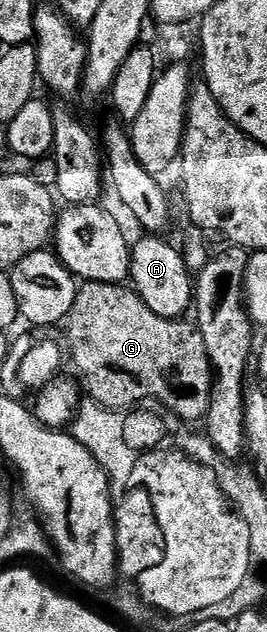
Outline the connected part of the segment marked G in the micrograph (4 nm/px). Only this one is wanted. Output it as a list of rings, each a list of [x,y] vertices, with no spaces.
[[[85,282],[76,292],[72,314],[66,320],[67,327],[70,363],[80,374],[78,383],[83,394],[93,403],[103,408],[121,409],[144,399],[156,399],[166,412],[172,412],[188,425],[196,425],[194,423],[207,416],[212,400],[212,362],[206,353],[206,341],[202,341],[202,333],[195,322],[163,319],[150,313],[135,290],[127,286]]]

